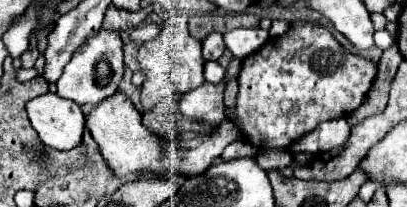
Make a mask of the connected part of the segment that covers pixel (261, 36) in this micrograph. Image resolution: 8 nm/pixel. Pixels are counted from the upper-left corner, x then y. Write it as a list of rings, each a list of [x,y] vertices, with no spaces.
[[[239,27],[239,29],[233,29],[233,31],[225,33],[225,47],[237,59],[245,59],[245,57],[253,55],[255,51],[259,51],[265,45],[267,39],[269,39],[269,33],[263,31],[261,27],[257,27],[257,29]]]

